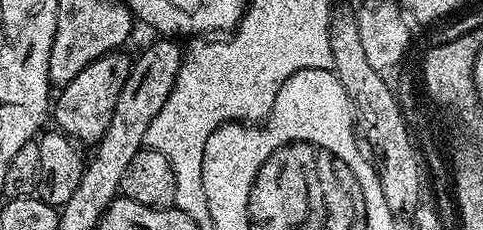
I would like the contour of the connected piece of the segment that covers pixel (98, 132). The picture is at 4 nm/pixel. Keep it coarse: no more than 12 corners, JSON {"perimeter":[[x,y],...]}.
{"perimeter":[[100,56],[56,93],[51,120],[78,145],[103,138],[123,83]]}

